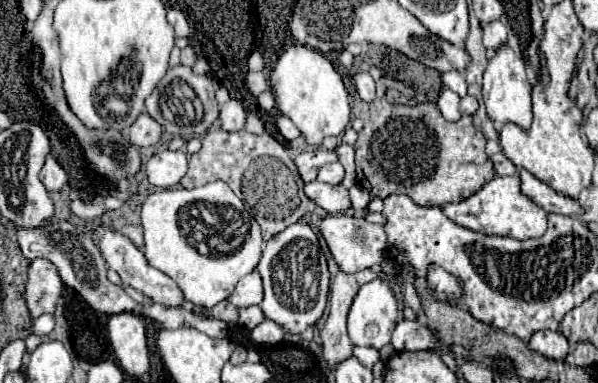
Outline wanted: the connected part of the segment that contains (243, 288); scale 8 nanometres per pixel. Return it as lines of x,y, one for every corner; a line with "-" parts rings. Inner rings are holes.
252,271
246,275
234,289
234,293
228,297
234,307
250,307
250,305
260,305
264,297
264,287
258,271

